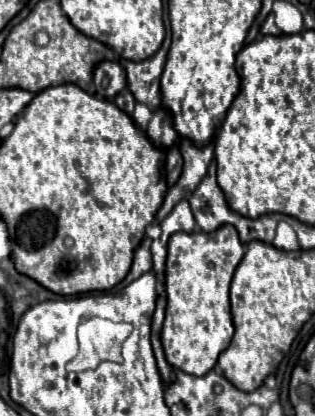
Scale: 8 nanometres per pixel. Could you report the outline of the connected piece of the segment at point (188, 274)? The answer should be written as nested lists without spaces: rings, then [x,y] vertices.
[[[223,225],[211,233],[173,233],[167,243],[165,261],[165,321],[161,343],[169,365],[201,377],[211,371],[221,351],[233,337],[233,321],[229,307],[229,285],[235,267],[245,255],[233,225]]]

